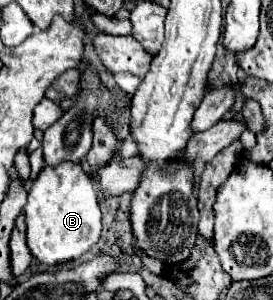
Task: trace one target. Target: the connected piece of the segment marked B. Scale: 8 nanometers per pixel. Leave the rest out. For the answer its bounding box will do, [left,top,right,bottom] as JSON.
[25,161,101,265]

